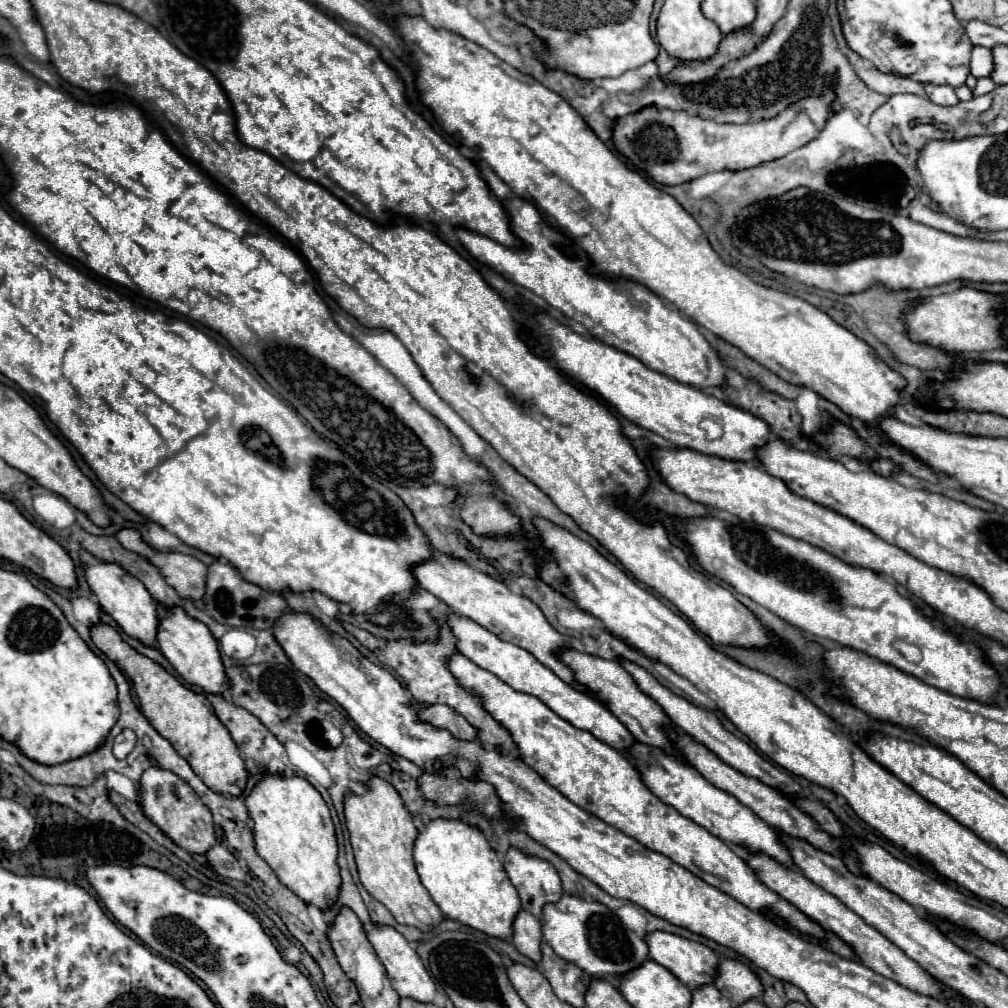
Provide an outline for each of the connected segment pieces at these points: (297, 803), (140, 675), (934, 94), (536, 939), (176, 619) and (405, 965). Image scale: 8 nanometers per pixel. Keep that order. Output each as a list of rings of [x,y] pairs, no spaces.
[[[264,775],[262,781],[252,789],[246,797],[246,807],[254,821],[254,841],[258,855],[272,867],[278,879],[296,893],[304,903],[316,905],[318,909],[328,909],[334,905],[340,893],[340,869],[338,869],[338,843],[336,843],[336,829],[330,817],[330,809],[322,795],[304,779],[304,777],[276,777]]]
[[[98,623],[90,629],[90,635],[94,645],[120,667],[120,671],[132,685],[144,717],[164,739],[172,743],[176,753],[180,753],[190,763],[190,767],[204,781],[204,785],[208,785],[214,793],[240,797],[246,787],[248,771],[238,745],[232,741],[228,729],[220,725],[220,719],[216,717],[206,695],[196,695],[194,691],[184,687],[176,677],[172,677],[164,667],[134,651],[110,625]]]
[[[928,83],[926,85],[926,95],[936,105],[950,107],[950,105],[956,105],[958,103],[958,97],[956,97],[956,93],[954,93],[954,89],[950,85],[930,85]]]
[[[520,911],[514,921],[514,935],[512,945],[526,955],[530,961],[540,963],[540,949],[542,949],[542,923],[534,915]]]
[[[180,607],[162,609],[162,611],[164,613],[160,617],[158,647],[164,653],[164,657],[172,663],[172,667],[180,673],[180,677],[186,683],[200,687],[204,693],[224,695],[224,691],[228,691],[230,685],[228,685],[224,663],[218,651],[218,641],[212,637],[210,629],[204,623],[190,619]]]
[[[374,927],[368,931],[368,941],[372,943],[376,955],[380,957],[380,961],[384,963],[386,971],[388,971],[388,979],[392,983],[392,987],[396,989],[396,993],[400,997],[408,997],[420,1003],[434,1003],[436,997],[436,985],[430,979],[422,959],[418,957],[418,953],[406,943],[406,939],[392,927]]]

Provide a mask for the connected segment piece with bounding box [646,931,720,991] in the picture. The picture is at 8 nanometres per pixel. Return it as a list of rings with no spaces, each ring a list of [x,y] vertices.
[[[654,931],[654,933],[648,933],[646,935],[646,941],[648,941],[648,947],[650,947],[650,957],[664,965],[670,973],[674,973],[684,985],[688,985],[692,991],[702,987],[702,985],[710,985],[714,983],[714,979],[718,977],[718,965],[720,965],[720,959],[716,957],[716,953],[712,949],[708,949],[706,945],[702,943],[696,943],[696,941],[688,941],[684,937],[678,937],[678,935],[672,935],[672,933],[662,933],[662,931]]]

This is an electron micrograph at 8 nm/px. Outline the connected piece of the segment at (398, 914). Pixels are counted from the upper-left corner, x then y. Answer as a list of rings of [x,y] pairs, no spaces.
[[[380,777],[370,779],[368,785],[368,793],[366,795],[348,795],[344,801],[344,815],[346,815],[346,827],[350,831],[350,843],[354,849],[354,857],[356,857],[356,865],[358,865],[358,873],[360,873],[360,881],[366,887],[366,891],[380,901],[398,923],[402,925],[412,925],[420,931],[432,931],[442,919],[442,911],[438,909],[438,905],[432,901],[430,893],[424,889],[418,873],[416,873],[416,865],[414,865],[414,857],[412,857],[412,849],[414,849],[414,841],[418,835],[418,829],[412,823],[412,815],[406,811],[398,791],[386,783]]]

